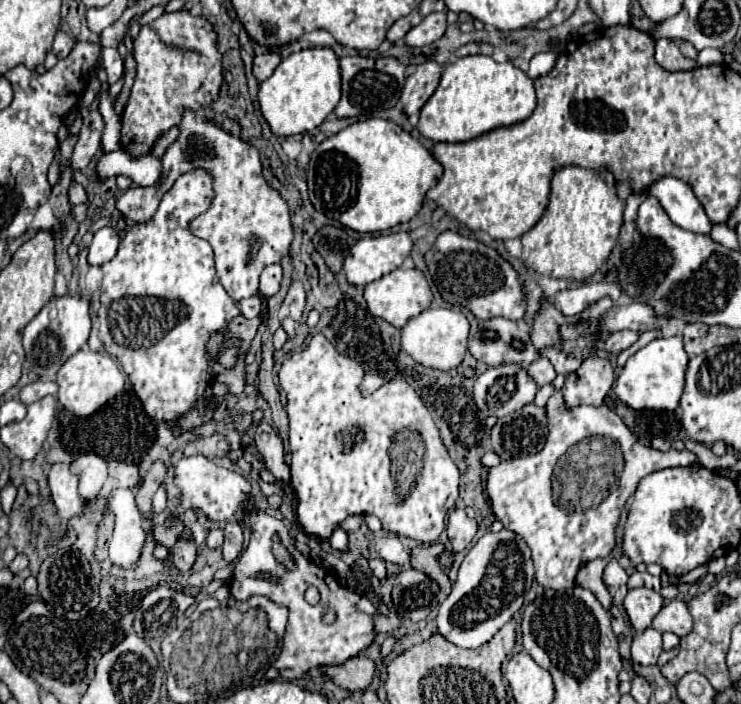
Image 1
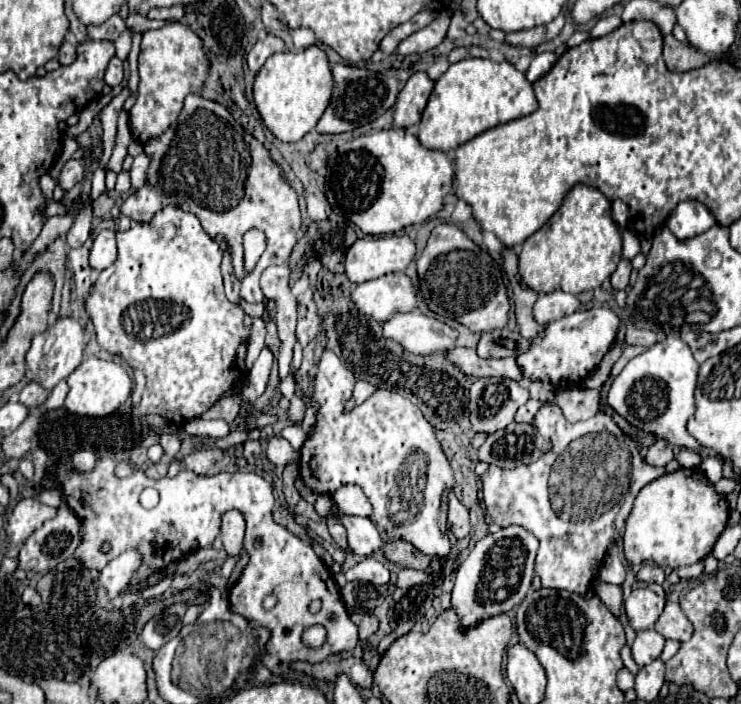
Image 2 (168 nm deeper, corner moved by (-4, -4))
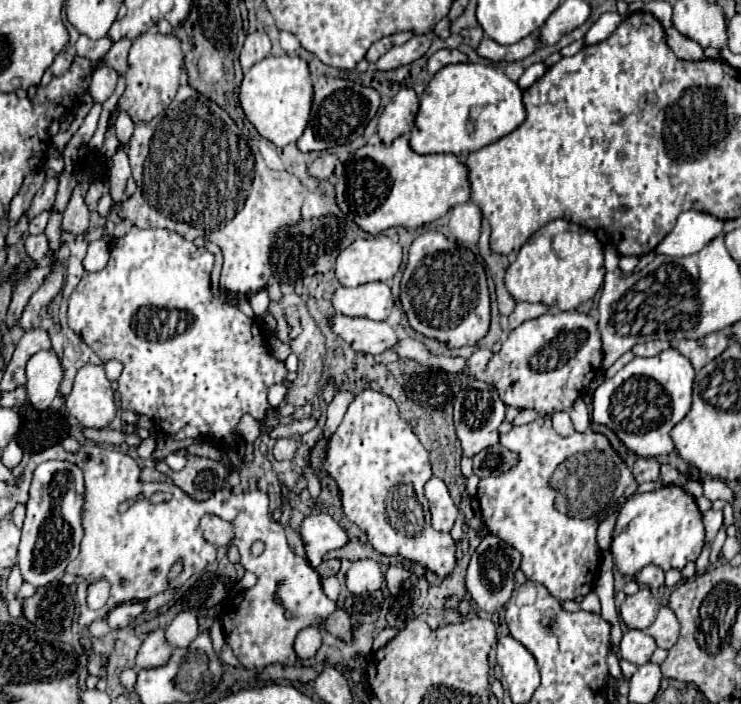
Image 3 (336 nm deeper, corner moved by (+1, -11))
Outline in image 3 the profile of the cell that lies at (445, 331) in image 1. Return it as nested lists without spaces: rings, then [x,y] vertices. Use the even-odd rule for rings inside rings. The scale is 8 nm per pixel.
[[[336,314],[332,318],[334,332],[352,344],[358,352],[370,352],[370,354],[382,354],[386,350],[392,350],[398,346],[400,336],[388,322],[374,322],[368,318],[350,318]]]

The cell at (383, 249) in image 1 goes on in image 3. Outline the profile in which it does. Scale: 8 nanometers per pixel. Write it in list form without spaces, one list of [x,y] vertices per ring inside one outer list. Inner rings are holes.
[[[380,234],[368,240],[354,240],[346,250],[340,252],[340,256],[336,258],[336,278],[342,286],[360,286],[360,284],[368,284],[368,282],[376,282],[376,280],[392,280],[392,276],[398,272],[400,264],[402,264],[402,246]]]

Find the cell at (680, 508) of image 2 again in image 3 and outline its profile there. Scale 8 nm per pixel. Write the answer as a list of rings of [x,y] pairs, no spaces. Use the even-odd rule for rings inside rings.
[[[670,484],[660,490],[634,494],[622,506],[612,542],[614,564],[624,576],[636,576],[644,566],[652,564],[664,572],[676,568],[682,570],[688,562],[696,562],[704,548],[704,522],[698,510],[696,498],[688,494],[682,486]]]

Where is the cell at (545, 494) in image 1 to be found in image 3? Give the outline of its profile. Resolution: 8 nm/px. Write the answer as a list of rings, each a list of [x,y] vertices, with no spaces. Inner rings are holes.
[[[548,416],[524,426],[514,426],[508,434],[500,436],[500,444],[520,454],[520,462],[514,470],[502,476],[480,480],[478,498],[482,522],[494,536],[522,552],[520,570],[528,580],[544,584],[558,600],[576,600],[586,596],[592,592],[600,560],[596,528],[606,516],[616,512],[618,506],[636,494],[638,482],[604,434],[588,430],[574,432],[572,436],[564,438],[552,428]],[[578,452],[588,454],[588,460],[594,460],[594,484],[588,476],[588,498],[582,498],[582,512],[568,516],[554,508],[556,494],[548,480],[566,458]]]

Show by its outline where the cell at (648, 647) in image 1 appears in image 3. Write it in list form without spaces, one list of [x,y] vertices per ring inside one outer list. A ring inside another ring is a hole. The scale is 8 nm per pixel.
[[[628,630],[620,644],[620,656],[636,666],[644,666],[656,650],[656,640],[642,630]]]

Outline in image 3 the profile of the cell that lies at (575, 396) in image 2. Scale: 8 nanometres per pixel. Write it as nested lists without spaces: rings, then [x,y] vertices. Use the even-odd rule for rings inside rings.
[[[556,412],[556,414],[552,416],[552,424],[554,424],[554,430],[556,430],[560,436],[570,436],[570,434],[574,434],[574,424],[572,424],[568,412]]]

